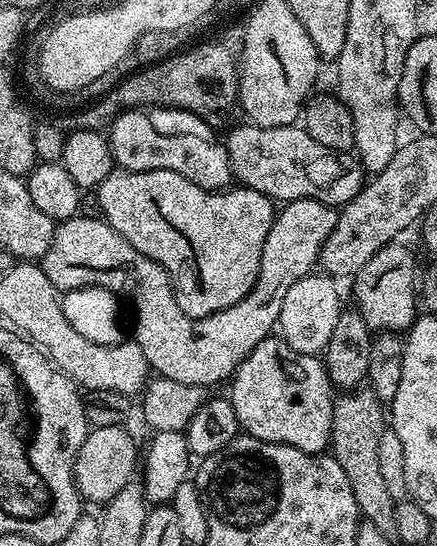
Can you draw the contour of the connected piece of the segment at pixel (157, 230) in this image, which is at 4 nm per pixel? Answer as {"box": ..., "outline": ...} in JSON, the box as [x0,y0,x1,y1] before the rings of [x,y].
{"box":[97,168,277,318],"outline":[[[116,168],[112,170],[110,176],[97,187],[97,193],[99,195],[99,208],[102,217],[118,234],[125,236],[125,240],[129,240],[129,244],[133,244],[133,248],[137,248],[137,252],[149,256],[152,262],[163,266],[163,271],[171,278],[171,286],[176,289],[175,299],[177,300],[177,304],[183,309],[183,313],[188,314],[190,318],[204,318],[210,314],[221,312],[225,308],[229,308],[233,304],[240,302],[240,300],[255,287],[255,281],[259,275],[259,269],[261,268],[261,248],[265,244],[265,236],[269,236],[269,228],[273,224],[277,213],[276,203],[261,192],[251,190],[248,186],[241,185],[224,189],[222,192],[216,192],[198,187],[197,184],[193,184],[192,181],[187,180],[173,171],[129,171]]]}

